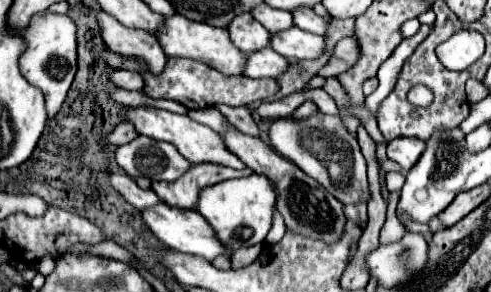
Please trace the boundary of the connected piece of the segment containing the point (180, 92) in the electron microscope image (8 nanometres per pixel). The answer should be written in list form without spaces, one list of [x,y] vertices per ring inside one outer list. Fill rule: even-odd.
[[[109,48],[103,50],[103,60],[109,68],[113,70],[131,70],[143,76],[145,80],[145,94],[151,98],[169,98],[175,100],[179,104],[183,104],[185,108],[205,108],[205,106],[215,106],[215,104],[229,104],[229,106],[247,106],[255,100],[265,100],[269,96],[273,96],[279,86],[273,78],[261,78],[261,80],[253,80],[247,76],[227,76],[221,74],[217,70],[213,70],[207,64],[189,60],[189,58],[169,58],[165,64],[165,70],[161,74],[153,74],[149,70],[145,70],[145,62],[137,60],[137,58],[125,58],[121,54],[111,52]]]

